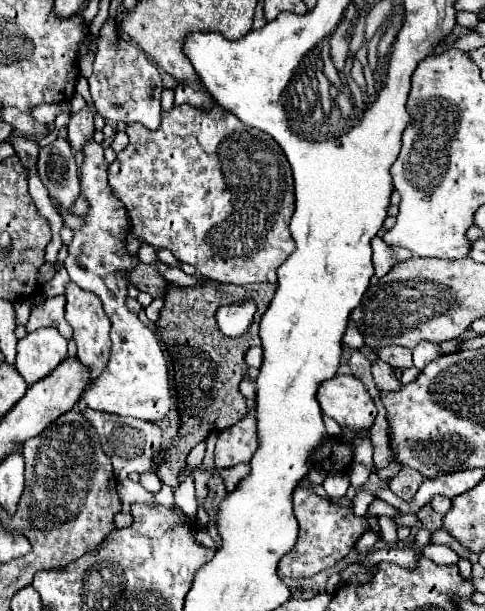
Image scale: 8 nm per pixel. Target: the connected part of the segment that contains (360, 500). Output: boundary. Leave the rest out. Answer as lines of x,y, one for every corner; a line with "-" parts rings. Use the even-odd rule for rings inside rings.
360,491
360,493
354,497
354,501
352,501
352,511
354,511
358,517
366,517
368,507
370,507
372,501
374,501
374,495
370,495
368,491

